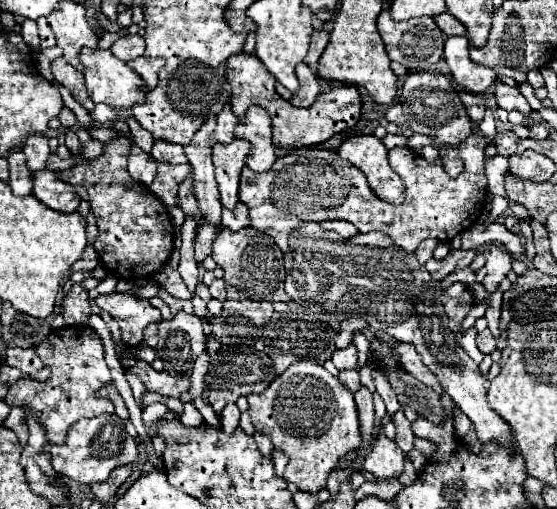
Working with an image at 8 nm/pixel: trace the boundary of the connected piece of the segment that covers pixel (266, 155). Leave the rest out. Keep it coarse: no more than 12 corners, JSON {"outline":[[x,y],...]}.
{"outline":[[251,106],[235,138],[251,142],[245,164],[253,172],[271,170],[275,146],[271,116]]}

